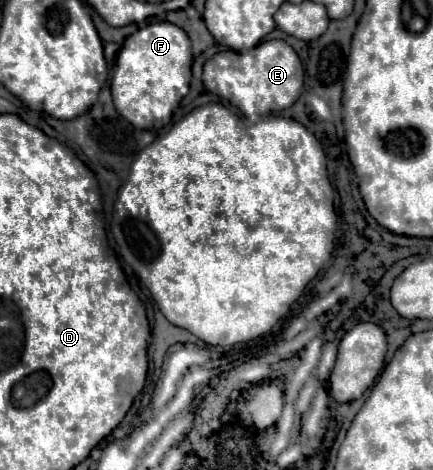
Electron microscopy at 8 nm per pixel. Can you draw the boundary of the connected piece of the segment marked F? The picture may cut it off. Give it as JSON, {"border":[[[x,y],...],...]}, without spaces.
{"border":[[[156,22],[126,38],[113,68],[112,98],[116,110],[136,128],[158,130],[170,123],[174,108],[188,94],[192,66],[190,38],[172,22]]]}

